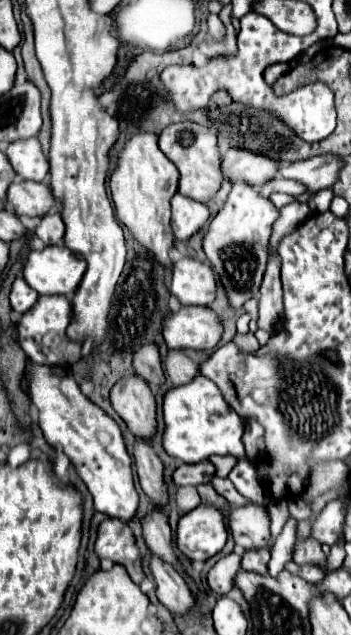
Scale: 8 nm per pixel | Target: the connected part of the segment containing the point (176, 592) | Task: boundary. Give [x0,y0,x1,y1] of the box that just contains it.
[150,552,194,614]

